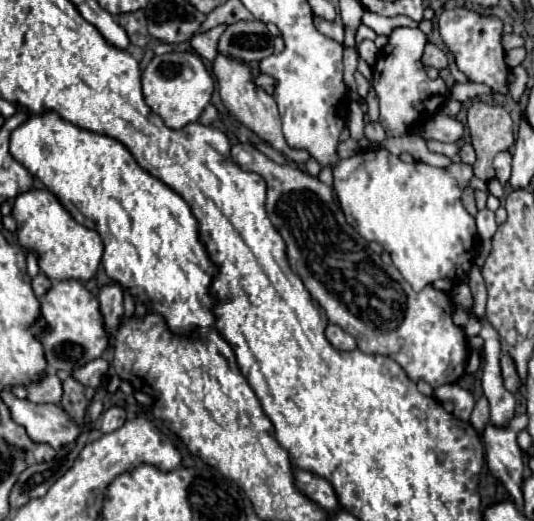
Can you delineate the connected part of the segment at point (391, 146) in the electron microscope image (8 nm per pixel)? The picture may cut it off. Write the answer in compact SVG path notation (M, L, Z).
M405 134L405 136L399 136L399 138L387 138L381 142L381 146L385 150L389 150L391 154L401 154L401 152L407 152L413 156L413 160L417 162L425 162L425 164L431 164L431 166L441 166L445 168L447 164L451 164L451 160L443 154L433 154L427 150L425 146L425 140L421 136L411 136L411 134Z

